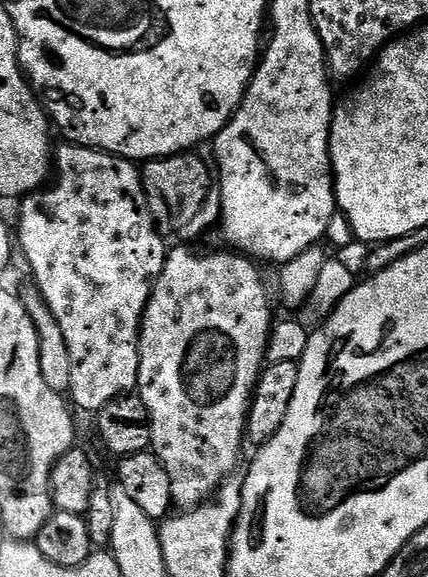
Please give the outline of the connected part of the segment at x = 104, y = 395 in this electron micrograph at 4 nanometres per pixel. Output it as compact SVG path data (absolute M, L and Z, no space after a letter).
M63 143L60 149L58 146L54 150L53 169L55 174L50 184L22 198L20 205L23 206L19 209L19 229L17 225L17 245L21 250L21 257L23 253L32 275L35 276L34 288L38 289L40 295L43 296L43 302L47 304L49 311L53 311L53 319L57 319L57 327L61 327L61 335L65 335L65 343L69 347L69 360L73 362L70 404L76 410L77 408L84 409L85 412L95 415L101 407L105 407L105 403L130 394L138 386L139 328L143 322L143 312L151 298L151 287L161 275L165 265L169 245L163 242L166 241L164 234L159 232L159 226L156 225L155 217L151 214L143 186L143 174L136 162L119 157L115 153L105 153L102 149L91 149L87 145Z

